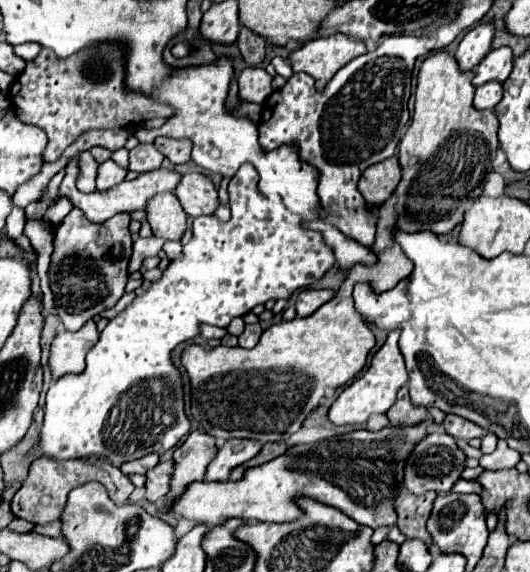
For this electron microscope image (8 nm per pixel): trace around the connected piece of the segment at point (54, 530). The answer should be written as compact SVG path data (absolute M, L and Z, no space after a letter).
M56 521L45 526L34 526L33 531L45 536L57 537L61 536L61 522Z

